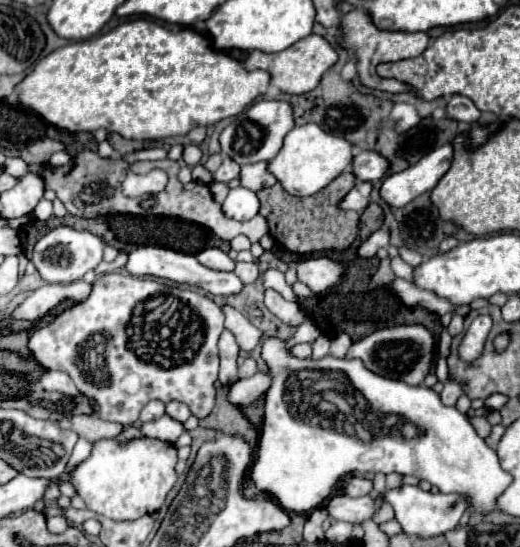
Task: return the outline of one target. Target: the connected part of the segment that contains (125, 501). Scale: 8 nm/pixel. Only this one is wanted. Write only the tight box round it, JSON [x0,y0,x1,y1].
[70,436,178,522]

